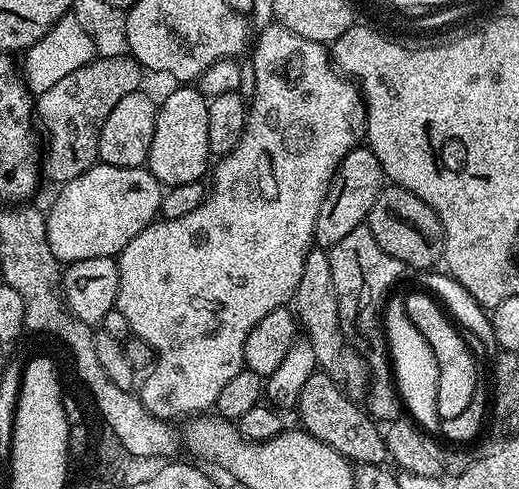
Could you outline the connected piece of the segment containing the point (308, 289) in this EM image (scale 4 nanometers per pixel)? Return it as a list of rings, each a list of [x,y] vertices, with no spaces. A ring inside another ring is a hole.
[[[314,248],[307,254],[302,280],[299,281],[293,303],[299,323],[303,331],[305,328],[307,332],[307,341],[314,348],[317,365],[342,383],[349,398],[358,400],[365,397],[370,385],[367,362],[353,349],[341,328],[337,292],[333,284],[333,273],[330,271],[329,253],[325,249]]]

